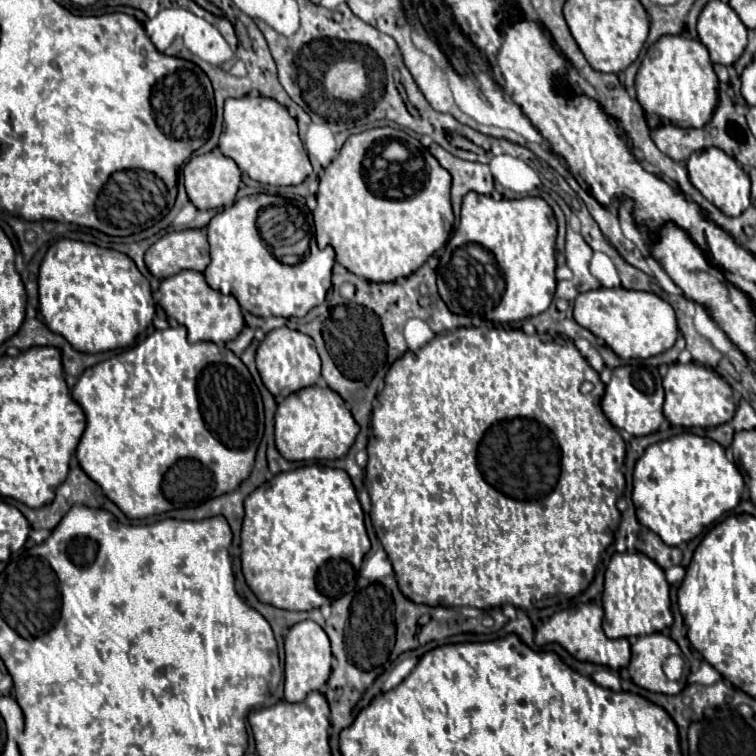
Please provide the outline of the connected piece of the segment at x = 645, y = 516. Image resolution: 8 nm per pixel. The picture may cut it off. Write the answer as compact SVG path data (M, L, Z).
M680 433L650 445L634 467L634 493L638 521L662 537L666 545L680 545L700 535L710 523L732 511L744 489L740 469L728 461L724 447L696 433Z

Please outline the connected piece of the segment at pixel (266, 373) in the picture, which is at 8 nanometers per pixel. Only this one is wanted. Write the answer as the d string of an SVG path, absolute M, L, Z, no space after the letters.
M288 327L274 329L264 337L264 341L258 345L258 351L256 351L256 365L264 385L276 397L278 395L286 397L290 393L296 393L298 389L310 387L320 377L320 357L312 343L312 337Z

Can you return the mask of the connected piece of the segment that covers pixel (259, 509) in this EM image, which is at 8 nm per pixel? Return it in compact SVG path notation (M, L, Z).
M306 465L306 467L298 467L294 471L286 471L286 473L278 473L274 475L270 481L266 481L264 485L260 485L254 493L250 493L244 501L244 523L242 523L242 543L240 543L240 559L242 559L242 573L244 579L248 583L248 587L254 591L254 595L262 601L262 603L270 603L278 609L288 609L288 611L310 611L314 607L322 607L324 603L332 603L336 601L340 595L346 595L348 591L354 591L356 587L356 575L360 571L362 559L364 555L370 551L370 539L366 535L366 527L364 527L364 511L360 507L360 501L356 497L354 485L348 477L346 471L342 469L332 469L332 467L324 467L324 465Z

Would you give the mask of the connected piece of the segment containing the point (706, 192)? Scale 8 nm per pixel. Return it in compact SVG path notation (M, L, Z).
M708 147L708 149L692 153L690 159L688 159L688 163L686 163L686 169L688 169L688 177L690 177L692 185L710 203L714 203L724 215L738 217L742 211L746 211L750 207L750 177L722 149Z

